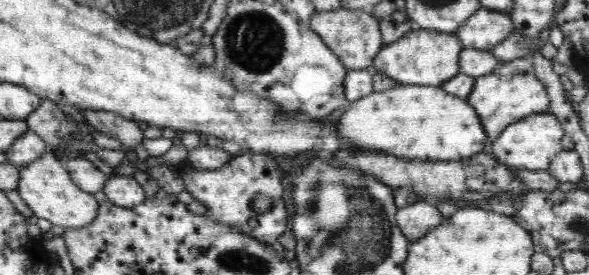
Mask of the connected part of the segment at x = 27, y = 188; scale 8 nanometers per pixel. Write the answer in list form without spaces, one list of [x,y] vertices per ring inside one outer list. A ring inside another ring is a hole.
[[[45,153],[37,161],[21,166],[21,179],[17,193],[35,214],[36,219],[49,220],[53,226],[81,228],[93,222],[99,215],[100,204],[93,194],[81,191],[71,180],[62,161]]]

